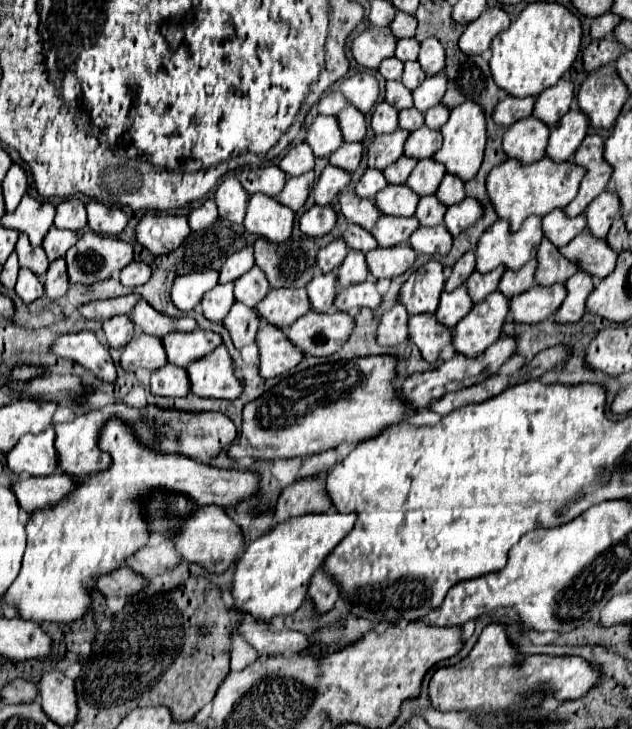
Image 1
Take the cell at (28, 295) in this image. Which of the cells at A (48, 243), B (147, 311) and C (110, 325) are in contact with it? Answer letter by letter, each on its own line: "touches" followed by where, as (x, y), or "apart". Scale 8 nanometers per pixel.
A: apart
B: apart
C: apart

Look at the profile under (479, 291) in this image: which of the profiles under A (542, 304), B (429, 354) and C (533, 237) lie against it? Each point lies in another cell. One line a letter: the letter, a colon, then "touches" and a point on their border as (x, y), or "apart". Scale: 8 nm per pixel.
A: apart
B: apart
C: touches (491, 270)

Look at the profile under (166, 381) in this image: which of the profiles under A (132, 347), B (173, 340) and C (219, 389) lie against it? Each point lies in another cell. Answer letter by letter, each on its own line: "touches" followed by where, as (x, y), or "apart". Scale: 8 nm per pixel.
A: touches (160, 367)
B: touches (176, 365)
C: touches (188, 379)

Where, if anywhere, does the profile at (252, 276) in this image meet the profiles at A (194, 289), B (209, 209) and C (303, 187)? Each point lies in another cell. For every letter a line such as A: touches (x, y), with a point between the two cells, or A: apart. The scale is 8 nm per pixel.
A: apart
B: apart
C: apart

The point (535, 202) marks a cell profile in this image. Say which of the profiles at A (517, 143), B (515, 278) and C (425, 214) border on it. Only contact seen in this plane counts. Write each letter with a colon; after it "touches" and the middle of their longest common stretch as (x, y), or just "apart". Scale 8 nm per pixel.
A: touches (525, 164)
B: apart
C: apart

